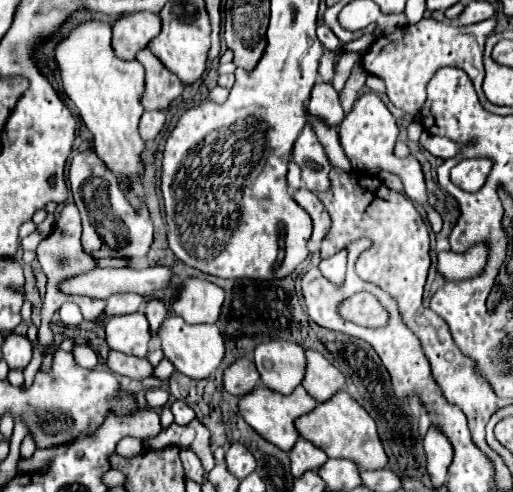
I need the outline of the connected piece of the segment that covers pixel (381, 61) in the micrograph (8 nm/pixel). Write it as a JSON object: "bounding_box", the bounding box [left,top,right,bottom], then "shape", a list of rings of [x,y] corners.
{"bounding_box":[362,19,496,116],"shape":[[[420,19],[392,35],[378,37],[362,57],[362,65],[368,73],[374,73],[384,79],[388,99],[402,109],[404,113],[417,116],[426,101],[426,83],[440,67],[458,67],[468,73],[476,85],[476,93],[482,91],[484,79],[484,41],[494,31],[496,19],[486,19],[468,27],[444,25],[434,19]]]}

